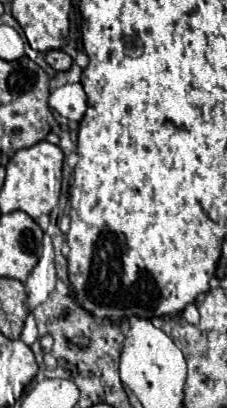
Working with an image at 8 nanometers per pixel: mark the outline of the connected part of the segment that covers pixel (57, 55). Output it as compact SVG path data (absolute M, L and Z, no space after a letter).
M51 50L51 52L47 52L45 60L47 60L47 64L49 64L53 70L57 70L57 72L67 72L67 70L71 68L71 64L73 64L71 56L65 54L63 50Z

